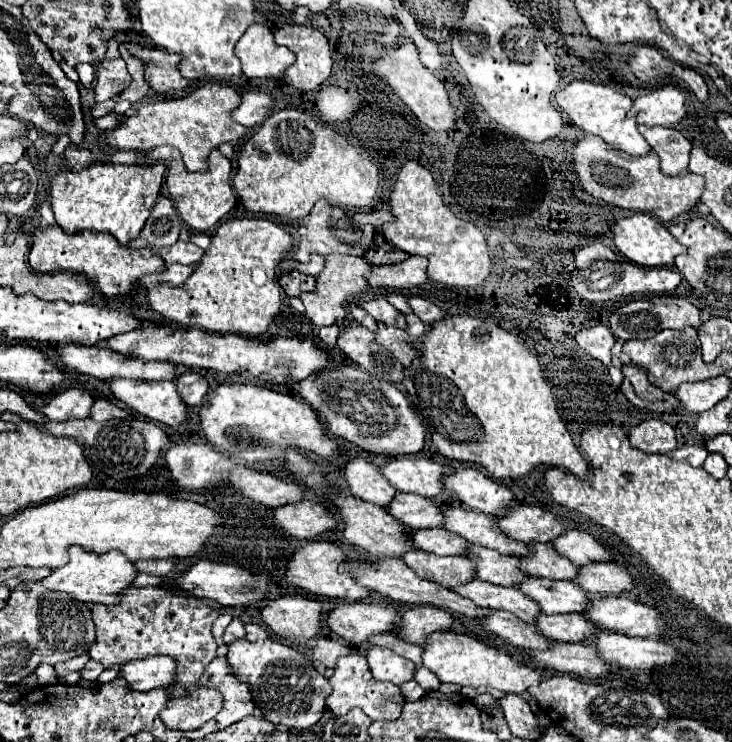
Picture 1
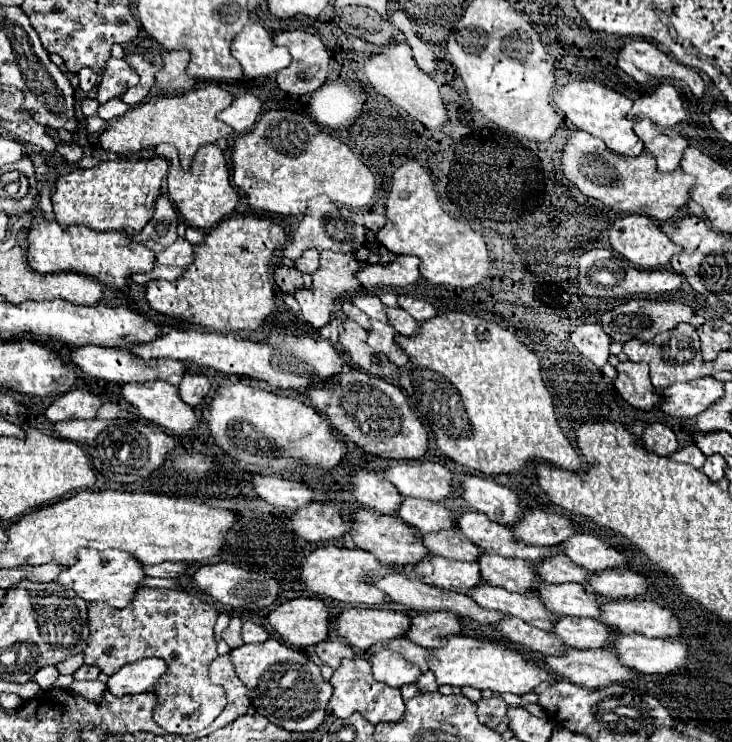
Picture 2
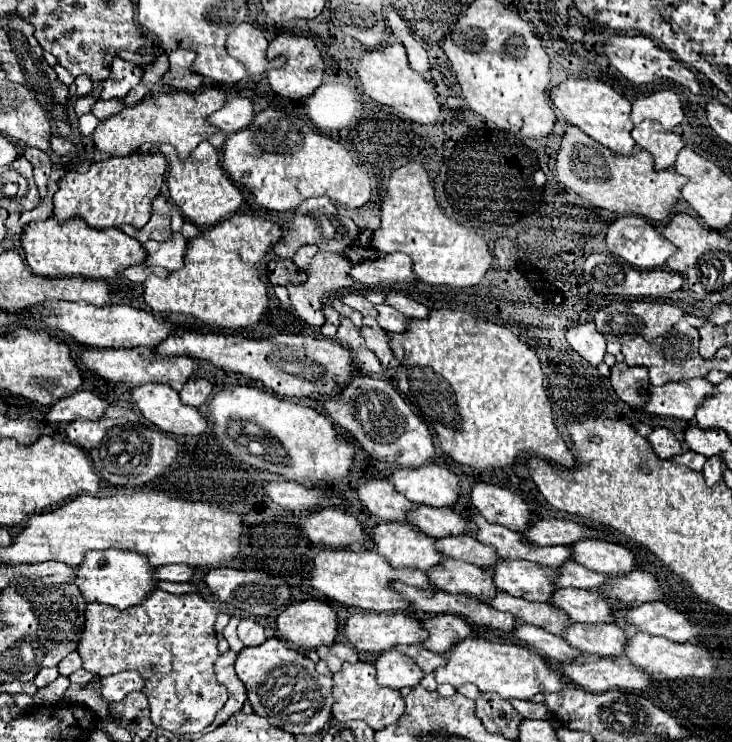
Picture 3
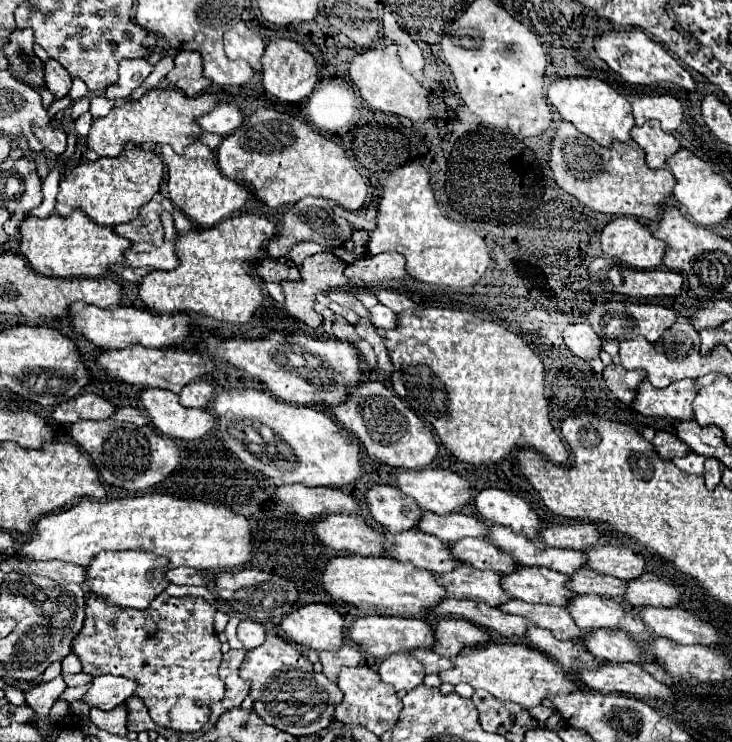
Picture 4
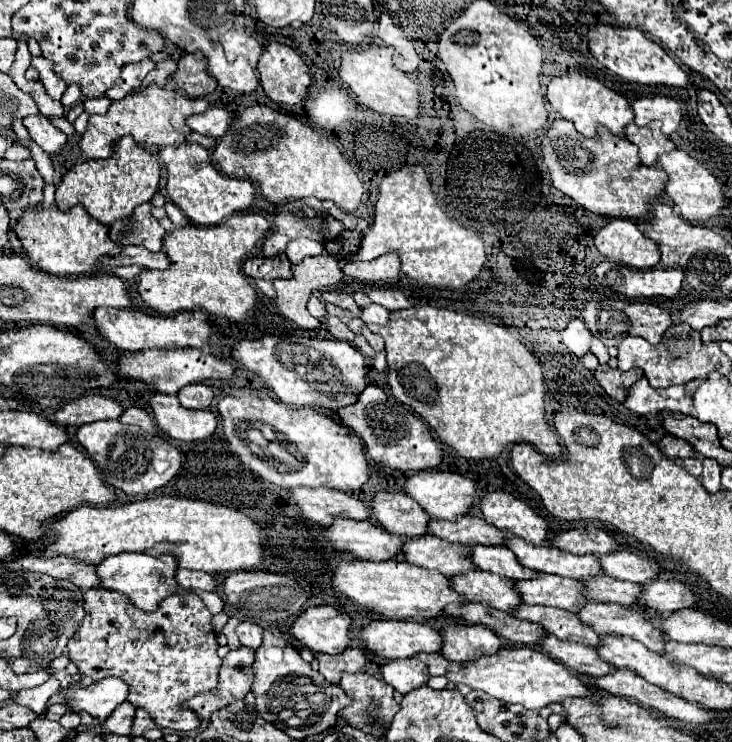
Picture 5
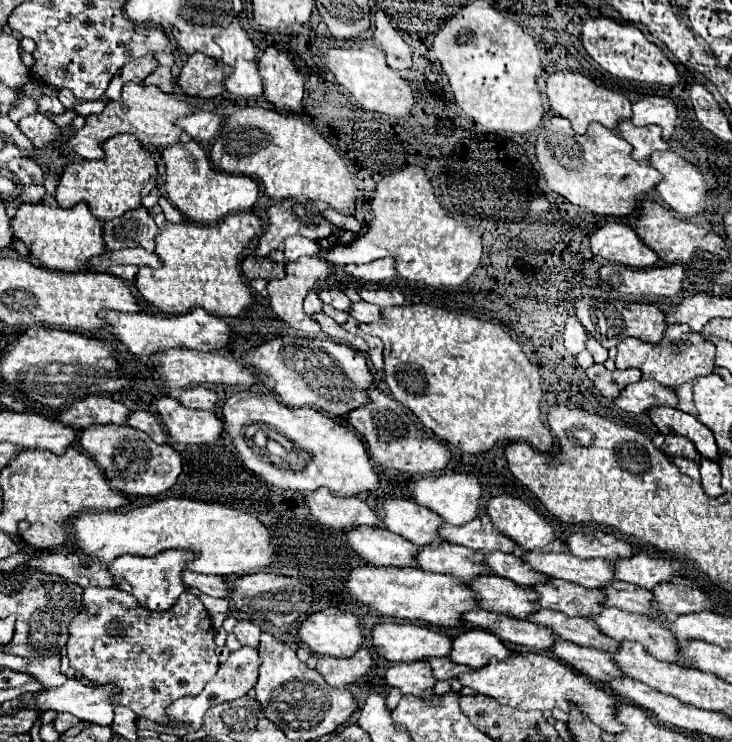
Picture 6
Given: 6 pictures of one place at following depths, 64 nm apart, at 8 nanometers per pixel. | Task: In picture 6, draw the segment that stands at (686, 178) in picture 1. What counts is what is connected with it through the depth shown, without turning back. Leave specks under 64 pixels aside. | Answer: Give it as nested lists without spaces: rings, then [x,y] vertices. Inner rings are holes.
[[[552,116],[536,138],[536,156],[552,192],[594,214],[632,216],[640,200],[660,182],[660,172],[632,158],[632,146],[602,124],[592,124],[584,136],[576,134],[562,116]]]

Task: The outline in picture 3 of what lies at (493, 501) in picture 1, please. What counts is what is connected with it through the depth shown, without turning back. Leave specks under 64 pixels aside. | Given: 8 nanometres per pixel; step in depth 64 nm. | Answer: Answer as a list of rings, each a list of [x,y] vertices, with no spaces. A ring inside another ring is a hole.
[[[476,482],[470,490],[470,504],[488,520],[522,532],[530,522],[530,510],[524,500],[496,484]]]

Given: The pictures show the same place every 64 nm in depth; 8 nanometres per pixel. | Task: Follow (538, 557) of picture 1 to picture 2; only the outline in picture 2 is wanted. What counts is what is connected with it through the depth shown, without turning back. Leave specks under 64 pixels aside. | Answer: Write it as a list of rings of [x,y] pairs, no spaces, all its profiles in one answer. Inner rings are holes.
[[[562,552],[552,556],[552,558],[546,558],[546,560],[534,560],[532,568],[544,582],[550,582],[550,584],[562,584],[562,582],[586,584],[588,576],[590,576],[588,570],[574,564]]]

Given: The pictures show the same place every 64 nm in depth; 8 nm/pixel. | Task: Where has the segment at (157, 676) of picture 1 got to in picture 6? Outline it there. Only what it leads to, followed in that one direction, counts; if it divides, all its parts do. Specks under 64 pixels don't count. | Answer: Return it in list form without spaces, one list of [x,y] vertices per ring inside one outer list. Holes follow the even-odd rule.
[[[70,678],[64,686],[50,688],[48,692],[40,694],[36,700],[36,710],[70,712],[84,722],[110,726],[116,694],[118,686],[112,682],[102,686],[88,686],[78,678]]]

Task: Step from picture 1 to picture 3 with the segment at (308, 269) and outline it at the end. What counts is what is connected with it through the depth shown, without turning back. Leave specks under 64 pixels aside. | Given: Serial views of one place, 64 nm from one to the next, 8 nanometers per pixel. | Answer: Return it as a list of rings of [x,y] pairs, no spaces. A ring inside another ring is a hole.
[[[304,246],[304,248],[300,248],[300,252],[296,252],[296,256],[294,256],[294,264],[296,264],[300,270],[306,270],[306,268],[310,266],[312,258],[316,256],[316,252],[318,252],[316,246]]]

